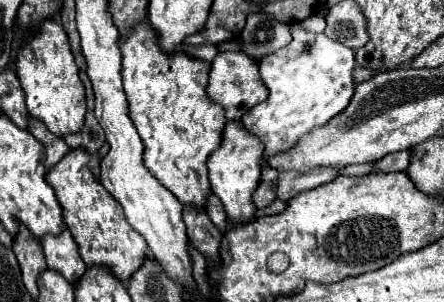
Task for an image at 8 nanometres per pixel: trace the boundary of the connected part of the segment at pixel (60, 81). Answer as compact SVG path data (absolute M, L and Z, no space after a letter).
M43 21L41 31L23 43L17 57L17 77L25 91L27 109L33 119L41 121L57 137L79 133L87 113L85 87L79 79L69 39L57 21Z

